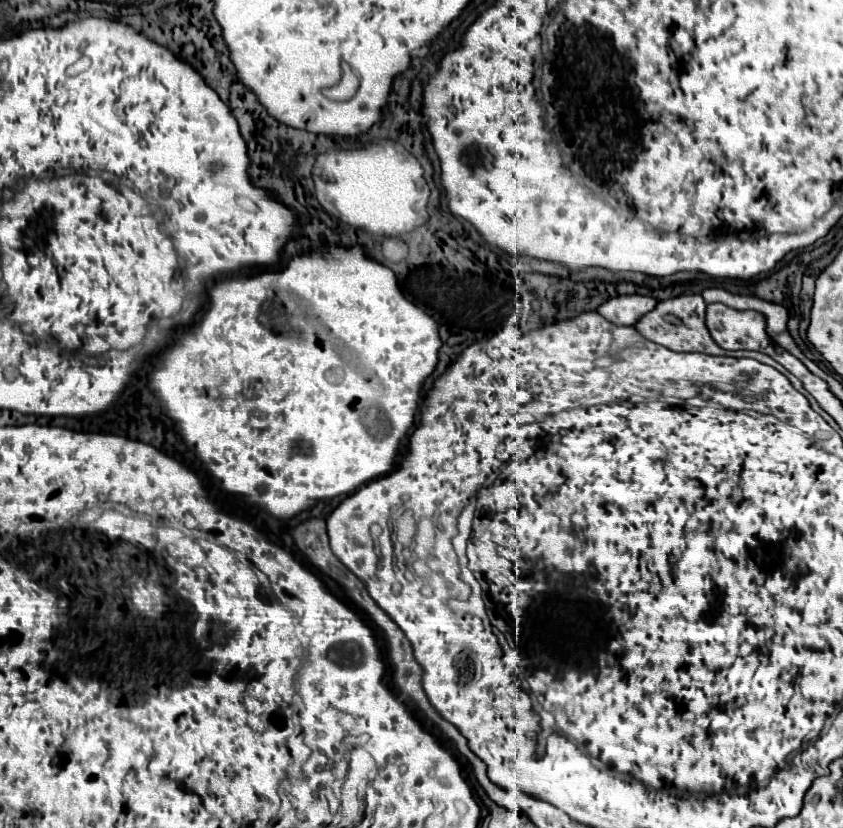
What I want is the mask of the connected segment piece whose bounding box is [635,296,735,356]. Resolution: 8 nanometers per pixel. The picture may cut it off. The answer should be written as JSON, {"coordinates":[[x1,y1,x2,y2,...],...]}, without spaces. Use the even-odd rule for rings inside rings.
{"coordinates":[[679,296,671,300,663,300,657,304,657,308,651,314,645,314,635,328,651,342,657,342,673,352,703,352,713,356,735,356,733,352,727,352,719,348,707,326,705,326,705,302,701,296]]}

